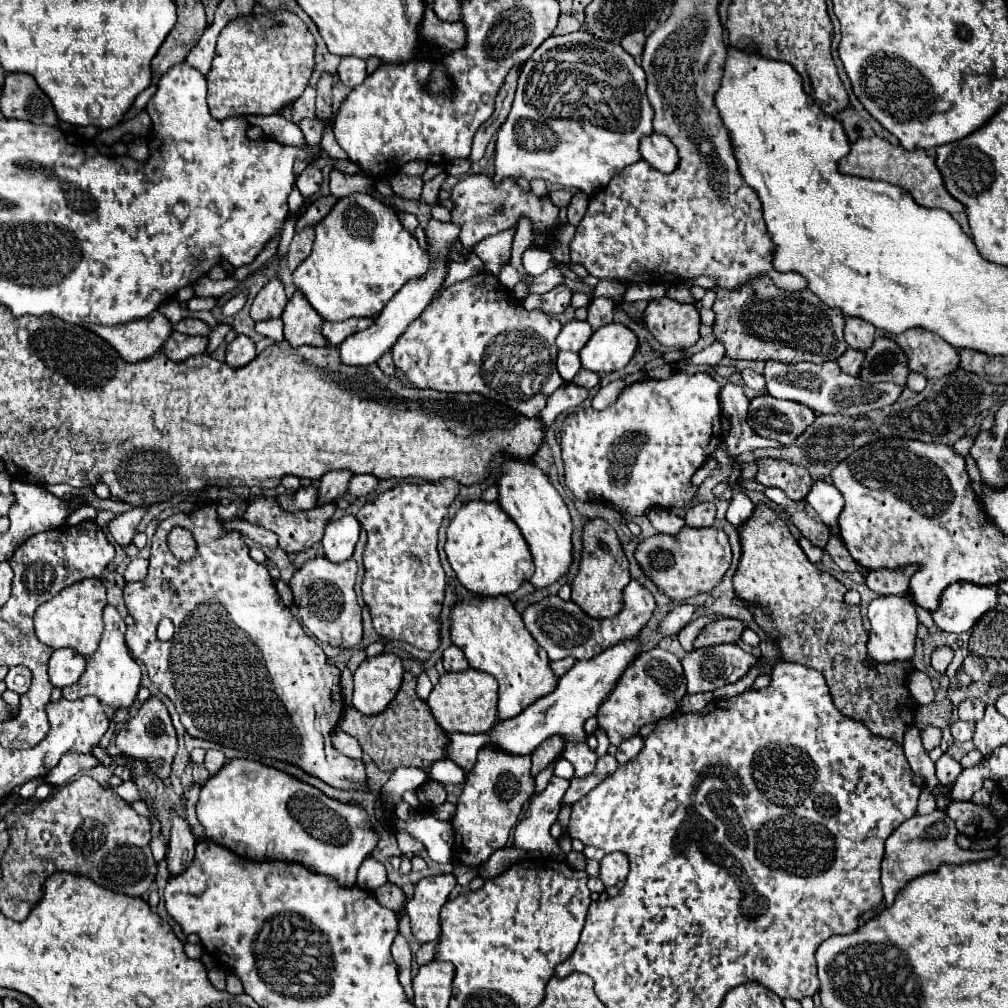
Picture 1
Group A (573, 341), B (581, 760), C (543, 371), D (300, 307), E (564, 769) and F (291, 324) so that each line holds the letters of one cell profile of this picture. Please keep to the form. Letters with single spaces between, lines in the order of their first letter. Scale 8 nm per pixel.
A
B
C
D F
E

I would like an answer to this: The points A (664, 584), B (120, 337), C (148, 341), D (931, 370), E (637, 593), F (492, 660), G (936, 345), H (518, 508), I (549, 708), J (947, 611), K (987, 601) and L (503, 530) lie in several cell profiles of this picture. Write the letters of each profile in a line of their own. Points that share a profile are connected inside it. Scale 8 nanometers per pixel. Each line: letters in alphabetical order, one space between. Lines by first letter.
A
B C
D G
E
F
H
I
J K
L

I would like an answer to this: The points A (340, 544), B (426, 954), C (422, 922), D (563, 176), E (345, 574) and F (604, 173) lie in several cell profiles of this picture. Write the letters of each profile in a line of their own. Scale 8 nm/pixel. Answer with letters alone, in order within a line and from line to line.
A
B
C
D F
E

